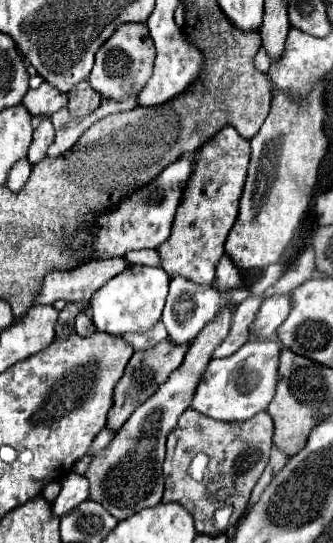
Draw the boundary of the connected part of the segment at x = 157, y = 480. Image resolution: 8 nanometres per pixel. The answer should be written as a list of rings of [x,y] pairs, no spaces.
[[[226,305],[214,321],[210,321],[202,333],[190,343],[190,349],[184,357],[184,363],[180,369],[176,369],[166,383],[158,387],[158,391],[140,405],[130,419],[118,429],[114,441],[110,441],[108,447],[104,447],[100,453],[96,453],[84,473],[84,477],[90,481],[90,499],[100,503],[110,515],[114,515],[118,521],[126,519],[140,509],[154,507],[162,501],[164,493],[164,477],[162,477],[162,463],[166,453],[166,437],[176,427],[178,417],[190,407],[190,397],[194,397],[194,383],[198,383],[198,377],[202,375],[202,369],[212,359],[212,351],[224,341],[224,337],[230,331],[232,323],[232,309]]]

